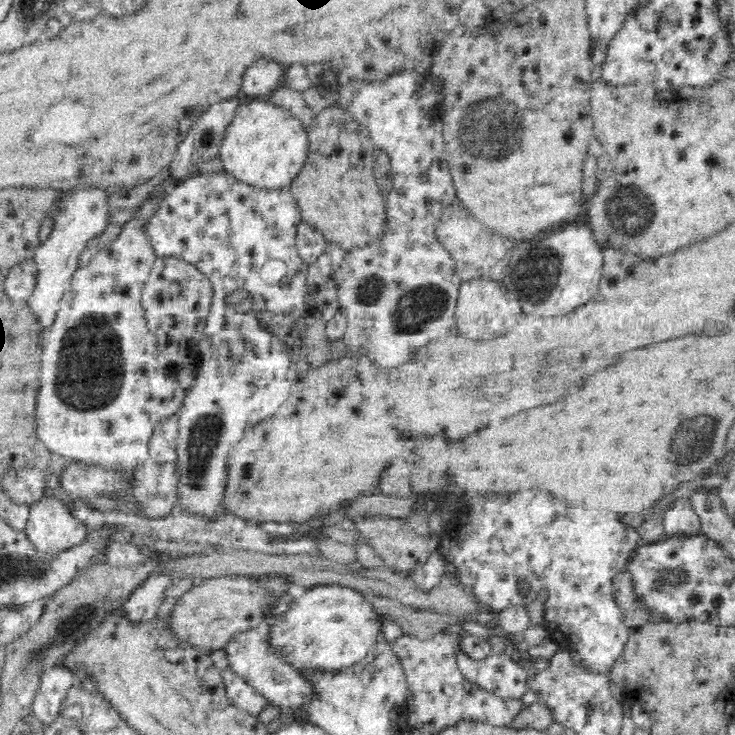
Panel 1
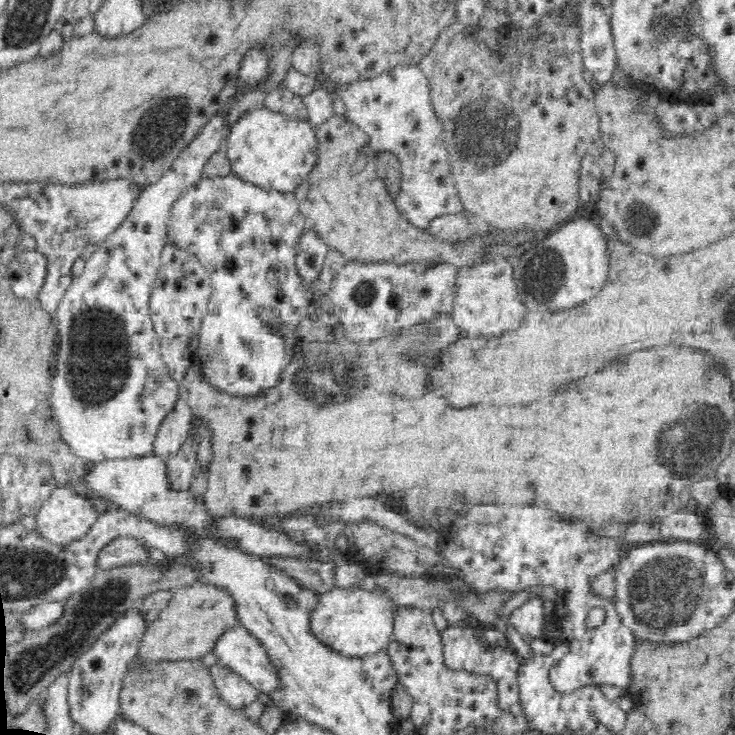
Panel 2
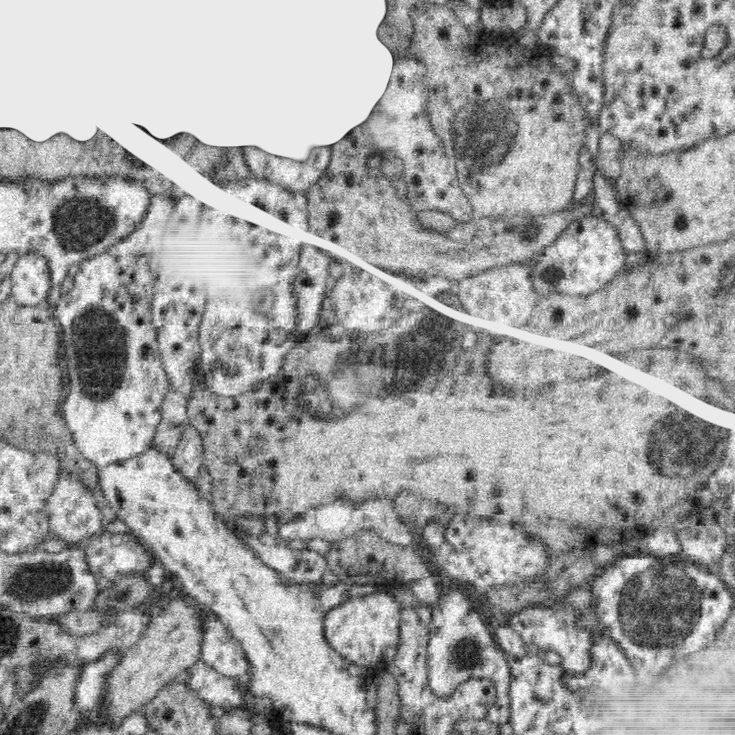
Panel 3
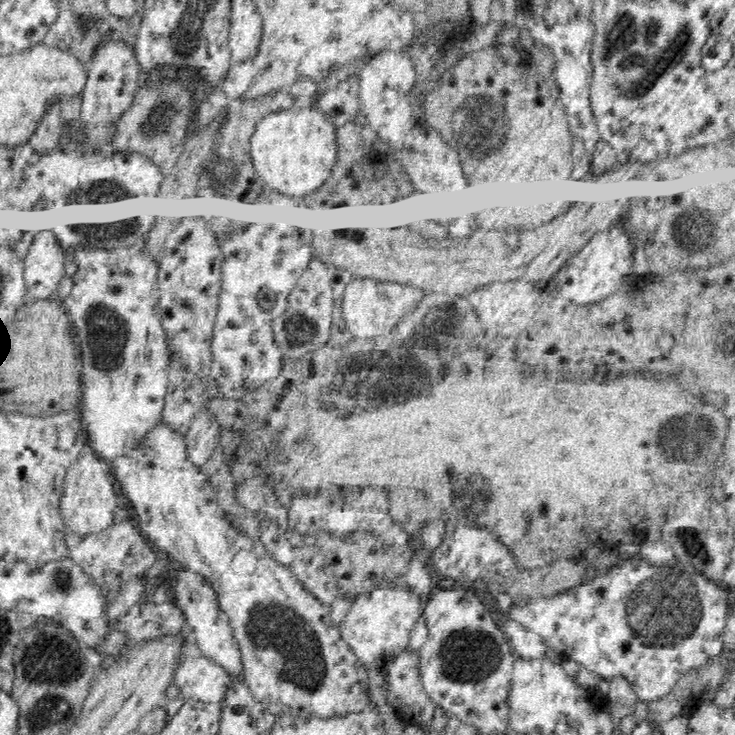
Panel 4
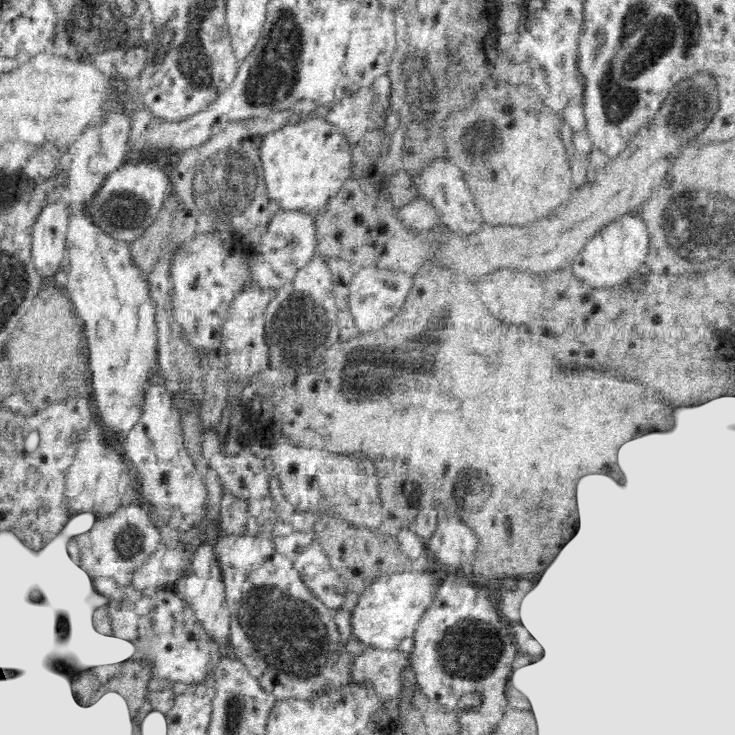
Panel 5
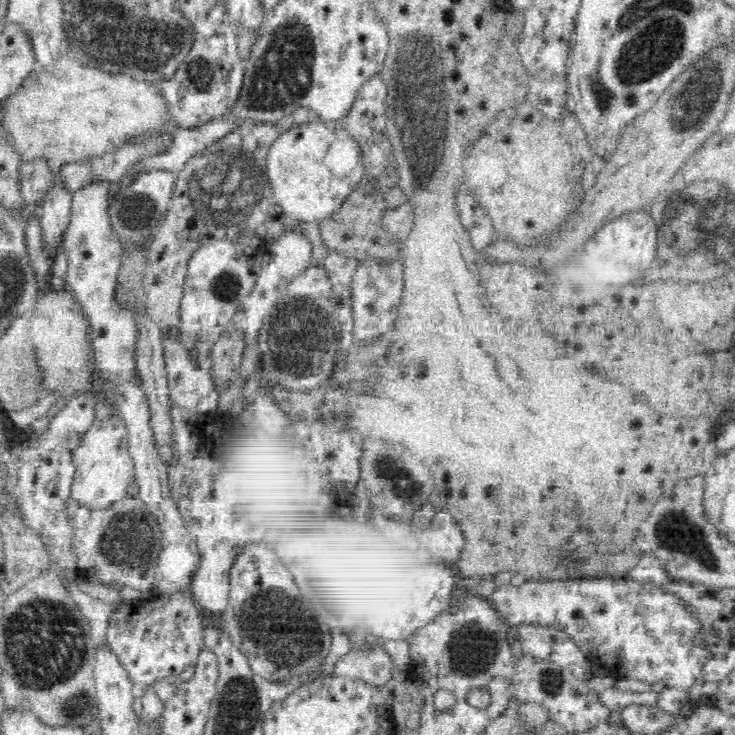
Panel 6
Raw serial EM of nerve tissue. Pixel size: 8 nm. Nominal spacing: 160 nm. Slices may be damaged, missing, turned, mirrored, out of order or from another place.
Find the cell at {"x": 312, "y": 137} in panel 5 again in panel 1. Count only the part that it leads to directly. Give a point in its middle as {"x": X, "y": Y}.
{"x": 267, "y": 148}

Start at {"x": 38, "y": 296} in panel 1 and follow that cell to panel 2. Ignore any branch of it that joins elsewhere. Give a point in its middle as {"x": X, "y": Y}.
{"x": 64, "y": 219}

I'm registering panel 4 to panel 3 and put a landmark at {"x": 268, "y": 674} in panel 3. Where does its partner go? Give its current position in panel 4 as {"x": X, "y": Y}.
{"x": 274, "y": 676}

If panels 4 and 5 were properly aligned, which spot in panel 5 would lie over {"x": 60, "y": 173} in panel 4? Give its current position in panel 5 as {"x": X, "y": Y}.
{"x": 60, "y": 180}

